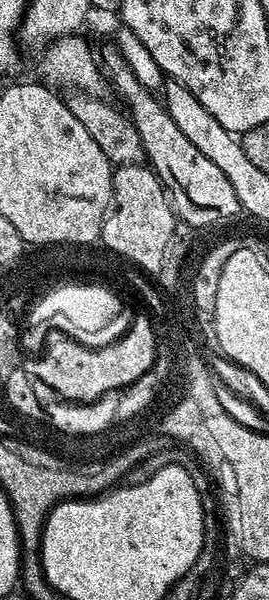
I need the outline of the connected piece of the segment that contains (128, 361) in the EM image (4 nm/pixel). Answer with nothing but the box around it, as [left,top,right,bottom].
[24,315,154,402]

